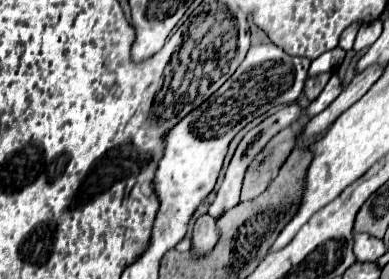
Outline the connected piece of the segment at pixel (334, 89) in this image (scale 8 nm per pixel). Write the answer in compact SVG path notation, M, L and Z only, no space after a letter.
M333 73L331 79L329 79L329 83L325 85L325 89L321 91L321 95L309 105L307 113L309 113L309 115L319 115L323 109L327 109L329 103L333 103L333 101L339 97L341 89L343 89L343 87L341 87L341 79Z

